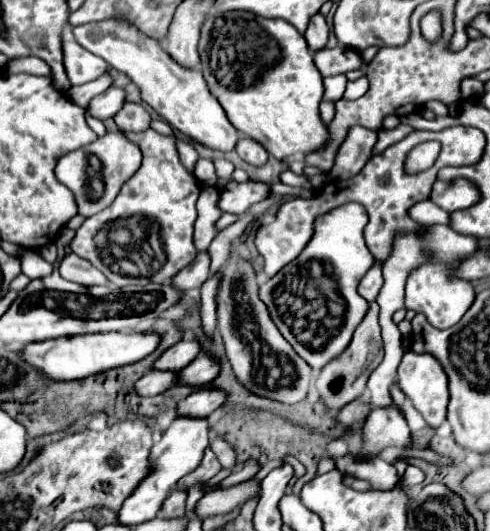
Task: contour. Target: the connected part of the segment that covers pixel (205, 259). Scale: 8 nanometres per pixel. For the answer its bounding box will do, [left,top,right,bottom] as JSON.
[172,251,210,291]

